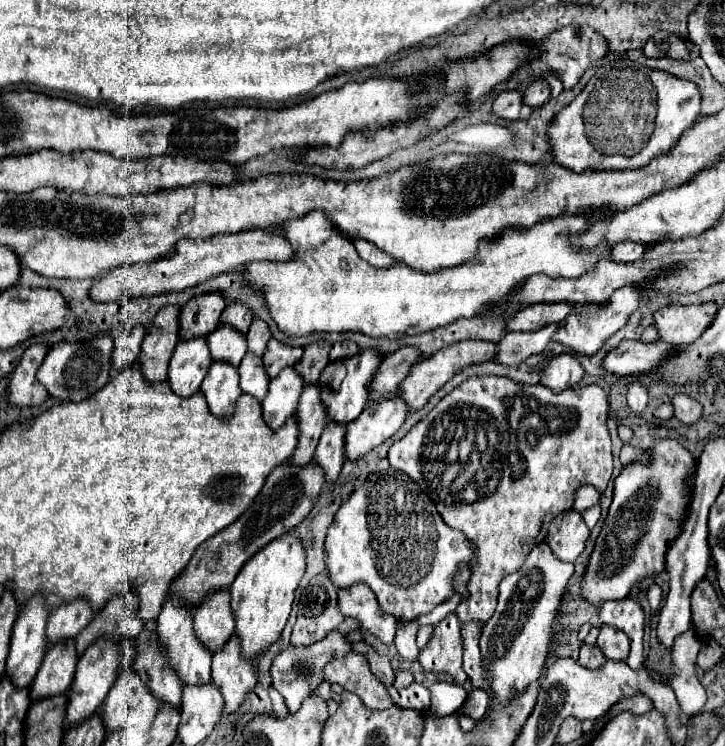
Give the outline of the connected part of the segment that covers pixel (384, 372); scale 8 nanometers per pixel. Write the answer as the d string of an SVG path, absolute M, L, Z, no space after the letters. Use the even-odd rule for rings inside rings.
M401 347L395 353L389 353L383 363L381 369L377 371L373 383L371 383L371 395L369 395L369 403L381 399L383 395L395 393L401 385L401 381L409 375L411 367L415 363L419 363L423 359L423 353L417 347Z

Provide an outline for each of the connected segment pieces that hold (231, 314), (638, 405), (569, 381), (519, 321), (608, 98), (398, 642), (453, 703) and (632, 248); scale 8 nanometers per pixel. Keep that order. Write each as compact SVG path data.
M231 301L225 311L221 313L221 321L227 325L233 325L235 329L239 329L241 333L247 333L251 321L253 321L253 311L241 303L241 301Z
M631 383L627 389L627 405L633 413L643 413L647 407L647 387L643 383Z
M563 353L547 363L541 375L541 385L549 387L551 391L563 391L567 387L577 385L583 379L583 373L585 371L579 365L579 361L573 355Z
M535 303L507 319L503 331L539 331L549 323L563 323L571 309L567 303Z
M611 53L597 65L595 75L575 97L575 101L557 113L547 135L555 159L559 161L559 165L571 171L583 173L587 169L639 169L651 163L651 159L667 155L667 151L671 151L671 147L681 139L683 131L693 127L699 117L701 93L693 81L683 81L657 69L645 69L643 63Z
M409 621L399 625L397 629L397 637L395 637L395 647L399 651L399 655L403 659L417 659L419 657L419 649L415 645L415 635L417 635L417 621Z
M433 683L431 685L431 711L437 717L447 717L453 715L455 711L459 711L467 699L467 693L461 685L457 683Z
M623 241L619 245L615 245L615 251L611 255L611 259L615 263L635 263L643 257L645 253L645 245L643 243L635 243L635 241Z

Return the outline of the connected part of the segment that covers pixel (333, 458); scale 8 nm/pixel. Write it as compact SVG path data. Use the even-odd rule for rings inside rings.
M331 421L325 427L325 431L319 439L319 445L315 449L313 457L323 467L325 477L327 477L327 485L337 479L337 475L343 467L343 461L345 461L345 433L347 433L345 425Z

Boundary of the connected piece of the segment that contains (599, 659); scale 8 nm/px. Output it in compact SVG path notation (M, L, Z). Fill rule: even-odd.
M583 643L583 645L581 645L579 663L581 663L583 667L597 669L597 667L601 667L605 661L607 661L607 659L605 659L605 655L599 651L599 647L597 647L597 645L587 645L587 643Z

